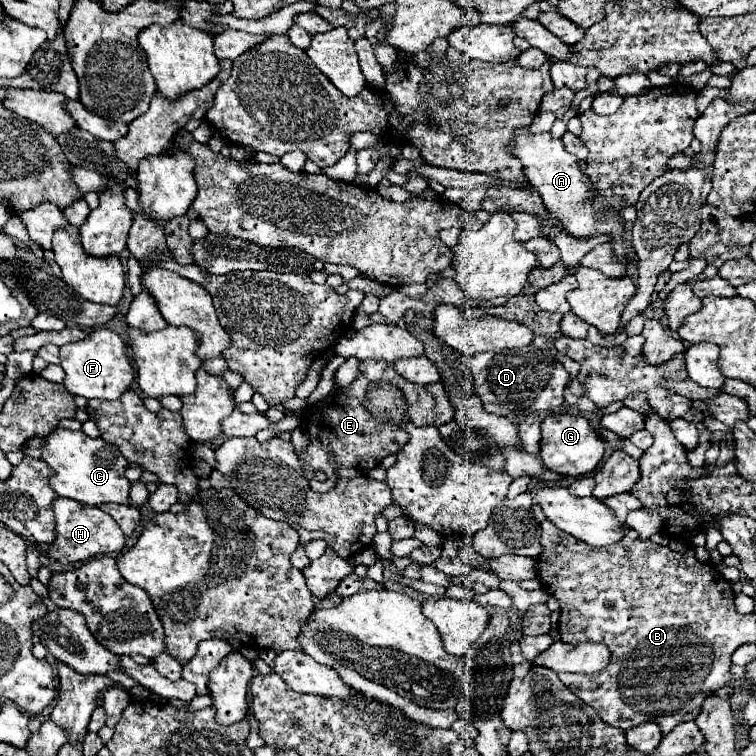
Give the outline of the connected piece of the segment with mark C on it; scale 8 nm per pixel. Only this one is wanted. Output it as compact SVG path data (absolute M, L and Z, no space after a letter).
M57 428L47 436L41 458L55 472L51 476L51 488L59 496L73 498L87 506L97 506L97 508L109 502L131 506L131 496L129 496L131 482L125 478L127 460L123 458L119 448L105 442L103 438L89 438L83 432Z

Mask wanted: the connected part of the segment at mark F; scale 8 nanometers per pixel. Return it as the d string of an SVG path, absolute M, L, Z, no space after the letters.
M99 328L81 342L61 346L61 368L67 374L63 382L63 388L67 388L67 392L99 400L117 400L131 386L135 376L127 342L109 328Z

